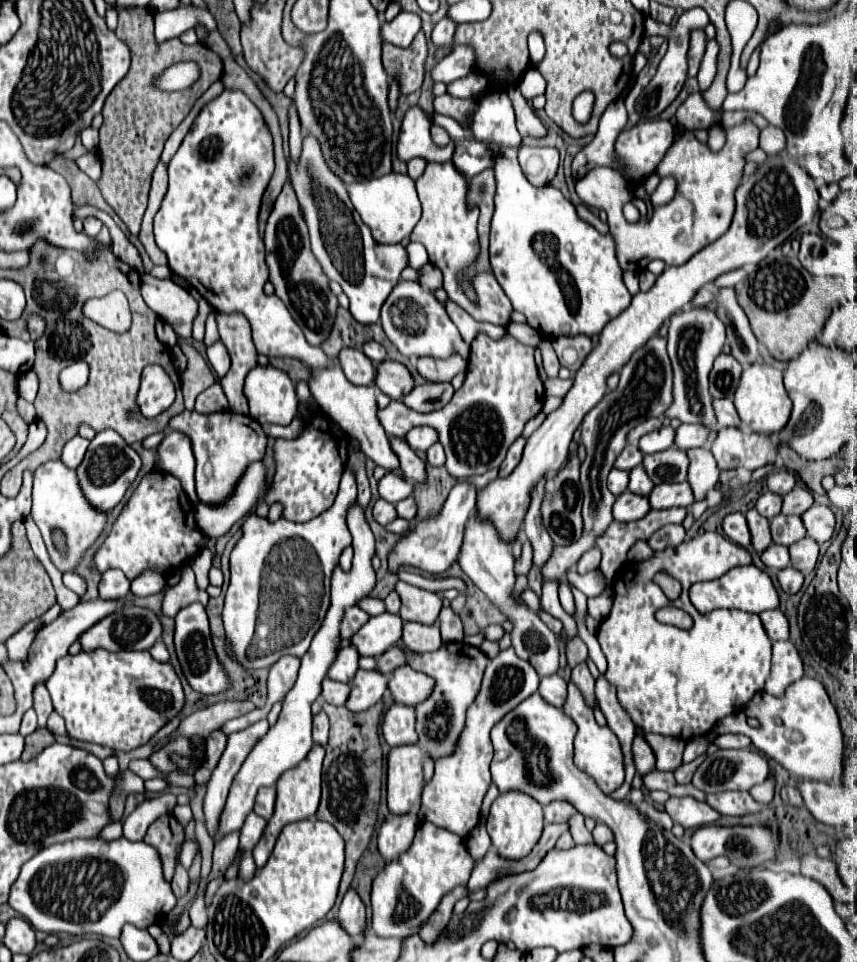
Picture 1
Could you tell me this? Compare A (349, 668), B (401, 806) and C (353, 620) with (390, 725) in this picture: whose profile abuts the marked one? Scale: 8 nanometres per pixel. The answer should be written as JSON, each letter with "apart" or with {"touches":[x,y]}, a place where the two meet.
{"A":"apart","B":{"touches":[405,745]},"C":"apart"}

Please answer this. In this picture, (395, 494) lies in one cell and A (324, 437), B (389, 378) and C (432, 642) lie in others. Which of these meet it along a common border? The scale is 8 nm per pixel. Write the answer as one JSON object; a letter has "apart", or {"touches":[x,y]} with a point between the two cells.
{"A":"apart","B":"apart","C":"apart"}

